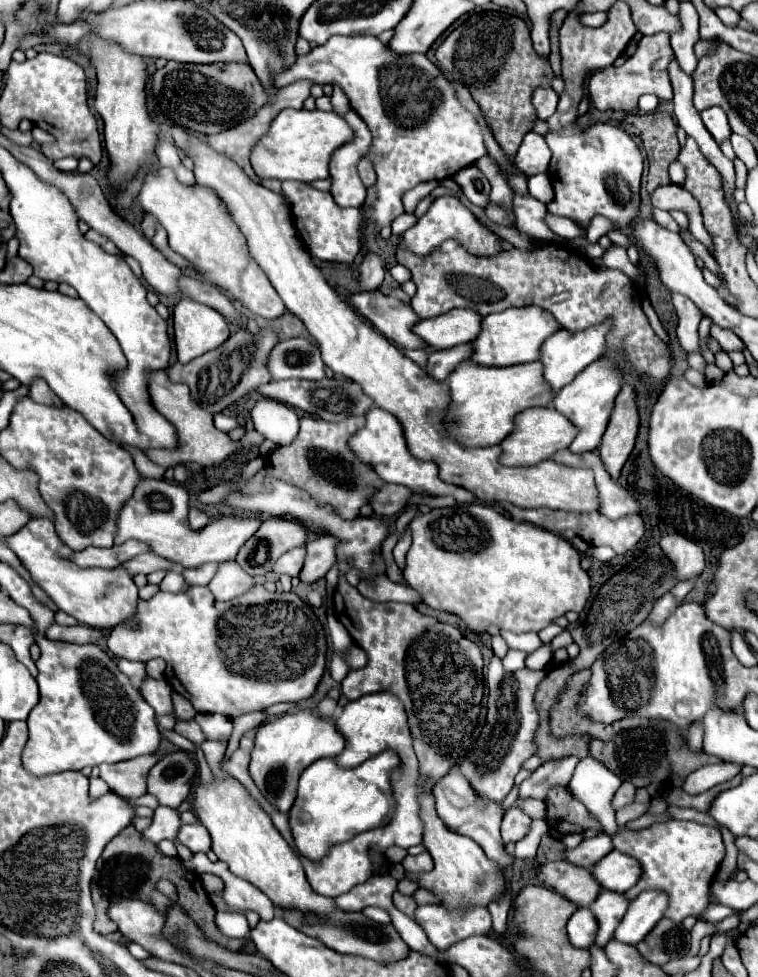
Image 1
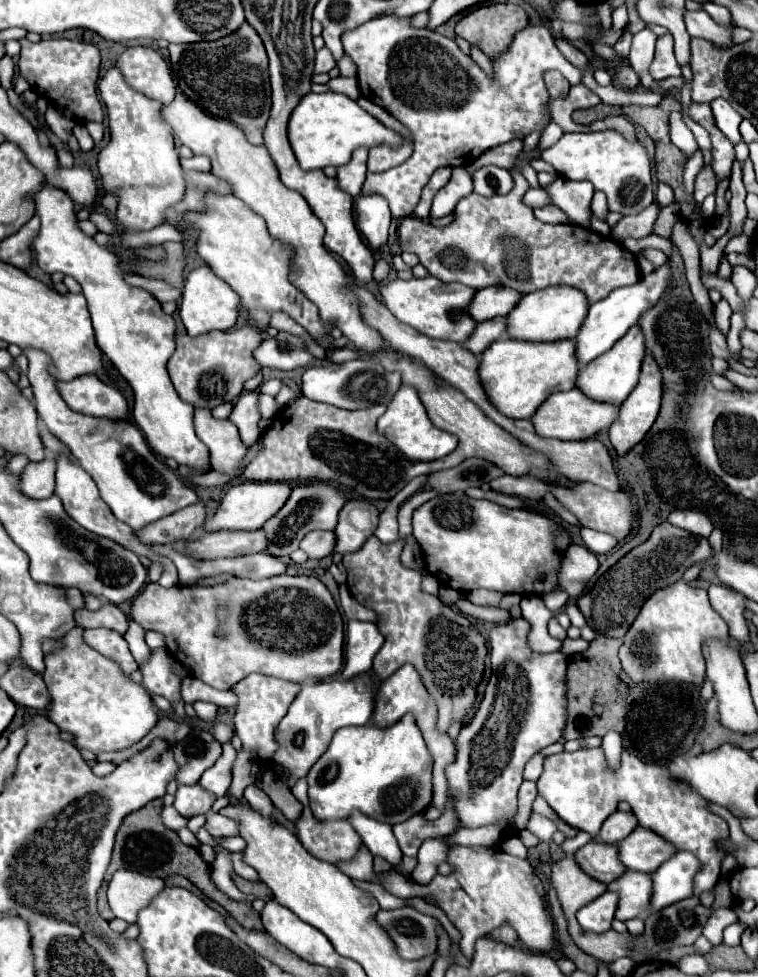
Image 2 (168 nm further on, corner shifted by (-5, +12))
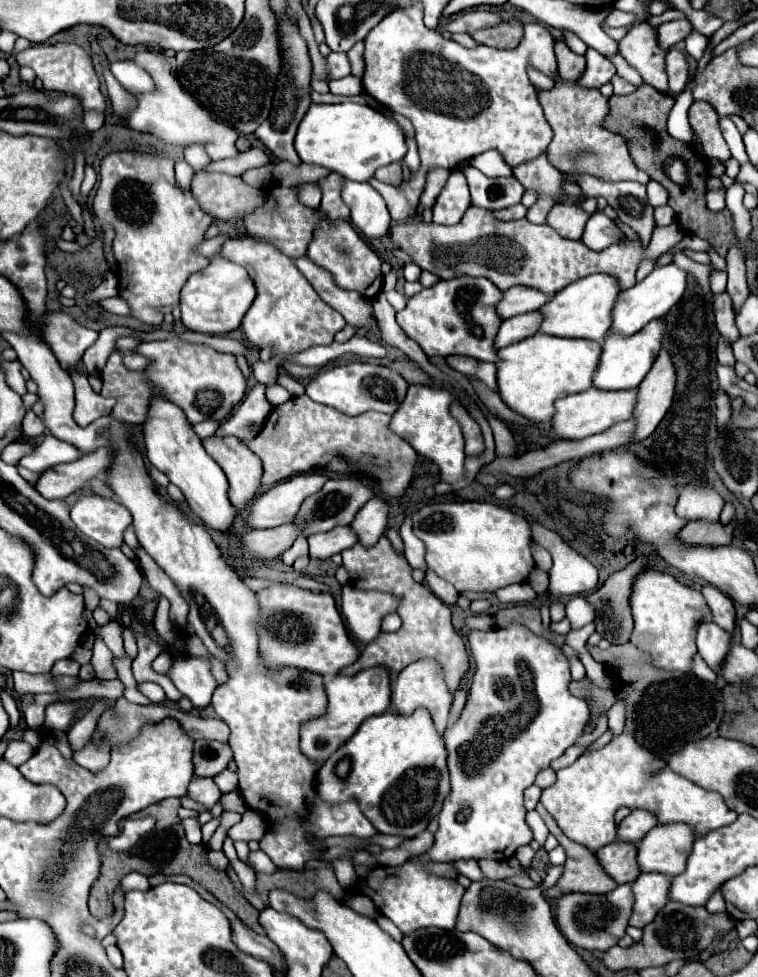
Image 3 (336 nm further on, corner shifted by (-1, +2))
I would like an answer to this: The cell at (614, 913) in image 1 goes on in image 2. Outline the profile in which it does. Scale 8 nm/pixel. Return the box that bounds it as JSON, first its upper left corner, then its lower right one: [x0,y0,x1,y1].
[608,872,652,920]

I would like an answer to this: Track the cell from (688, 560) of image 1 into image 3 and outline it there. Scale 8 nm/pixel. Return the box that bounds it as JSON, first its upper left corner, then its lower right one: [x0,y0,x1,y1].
[676,484,724,522]

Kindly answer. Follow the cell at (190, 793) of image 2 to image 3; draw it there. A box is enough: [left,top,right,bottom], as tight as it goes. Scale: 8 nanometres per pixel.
[188,778,220,810]

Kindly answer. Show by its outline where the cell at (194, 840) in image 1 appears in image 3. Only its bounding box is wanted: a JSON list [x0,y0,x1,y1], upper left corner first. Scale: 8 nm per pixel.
[228,810,262,842]

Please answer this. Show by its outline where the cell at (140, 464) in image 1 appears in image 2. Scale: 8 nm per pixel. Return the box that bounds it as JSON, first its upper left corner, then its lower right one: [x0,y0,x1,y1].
[58,376,128,420]

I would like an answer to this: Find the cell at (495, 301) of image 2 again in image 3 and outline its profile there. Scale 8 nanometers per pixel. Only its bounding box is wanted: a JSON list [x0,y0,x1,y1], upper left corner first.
[496,286,550,320]

